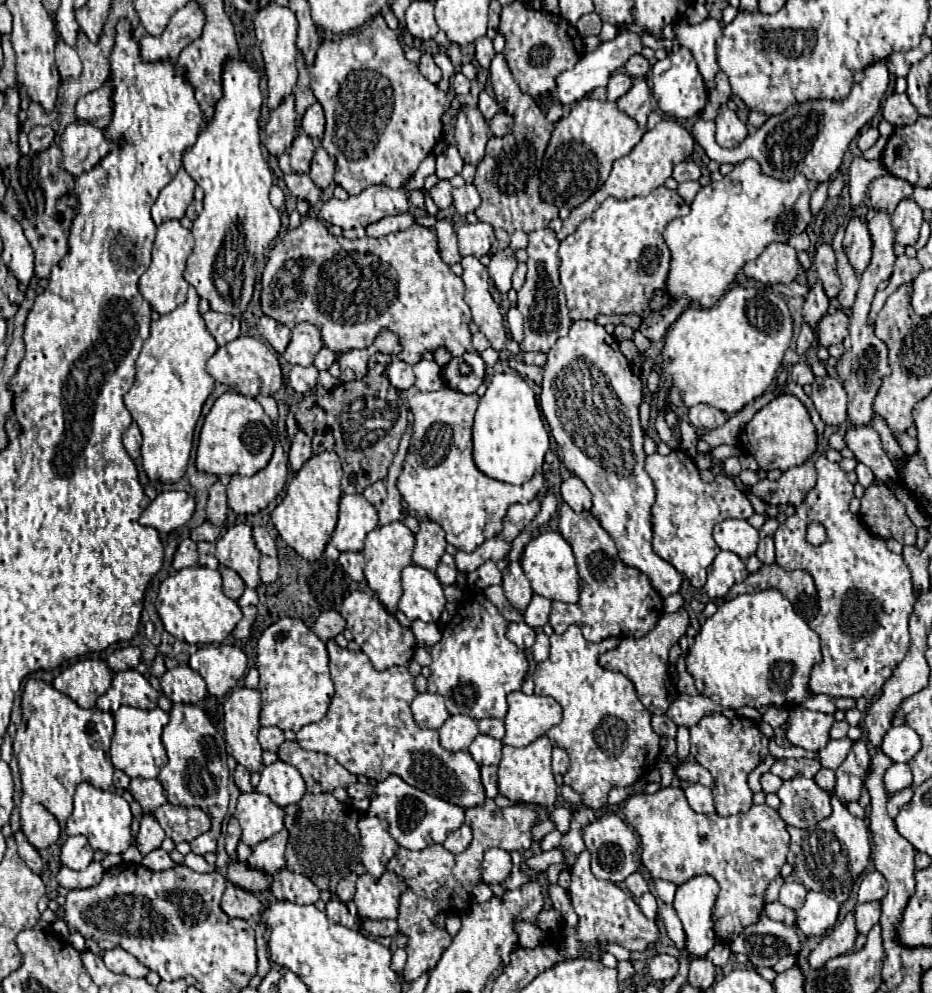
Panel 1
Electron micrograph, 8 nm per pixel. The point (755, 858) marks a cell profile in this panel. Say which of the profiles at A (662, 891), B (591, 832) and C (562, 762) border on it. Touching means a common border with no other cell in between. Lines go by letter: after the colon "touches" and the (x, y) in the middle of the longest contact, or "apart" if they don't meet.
A: touches (665, 880)
B: touches (636, 835)
C: apart

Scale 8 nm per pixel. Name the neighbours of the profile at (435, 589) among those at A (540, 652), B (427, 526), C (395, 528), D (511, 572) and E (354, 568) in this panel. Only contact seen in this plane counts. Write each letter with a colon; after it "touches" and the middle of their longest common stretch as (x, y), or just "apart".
A: apart
B: touches (423, 567)
C: touches (401, 585)
D: apart
E: apart

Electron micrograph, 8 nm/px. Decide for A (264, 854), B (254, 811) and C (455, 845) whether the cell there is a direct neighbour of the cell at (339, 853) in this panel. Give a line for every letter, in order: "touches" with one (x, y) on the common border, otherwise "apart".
A: touches (285, 846)
B: touches (284, 818)
C: apart

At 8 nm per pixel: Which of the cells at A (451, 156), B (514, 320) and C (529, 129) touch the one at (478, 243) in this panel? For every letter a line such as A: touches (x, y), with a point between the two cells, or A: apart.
A: apart
B: apart
C: touches (489, 224)

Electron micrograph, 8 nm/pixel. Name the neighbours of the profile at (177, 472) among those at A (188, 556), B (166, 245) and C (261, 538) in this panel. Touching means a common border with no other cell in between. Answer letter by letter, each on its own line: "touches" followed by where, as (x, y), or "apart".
A: apart
B: touches (179, 304)
C: apart

